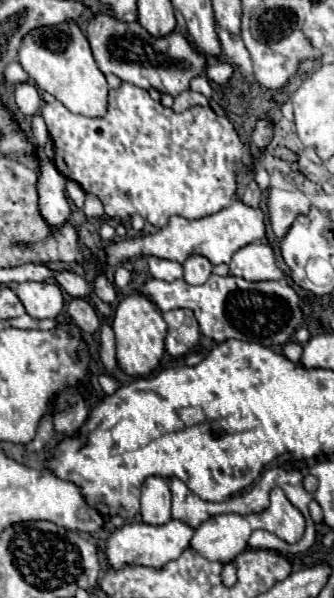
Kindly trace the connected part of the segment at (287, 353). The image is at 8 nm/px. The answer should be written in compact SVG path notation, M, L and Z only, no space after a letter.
M290 341L290 343L284 343L284 345L282 345L280 353L282 353L286 359L290 359L290 361L296 363L296 361L300 359L300 355L302 355L302 347L300 347L300 345L294 345L294 341Z

